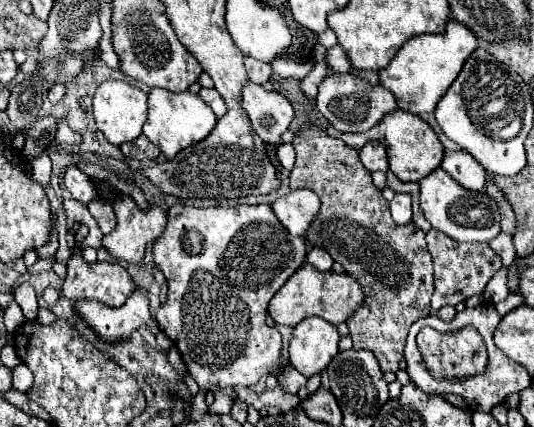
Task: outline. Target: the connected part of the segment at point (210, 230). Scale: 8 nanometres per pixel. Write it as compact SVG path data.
M173 205L169 209L169 223L165 229L165 235L161 235L155 245L153 245L153 261L155 265L163 271L169 289L173 291L173 301L167 301L159 307L157 311L157 323L159 329L175 343L175 347L181 351L181 357L187 365L189 375L195 379L195 383L201 387L201 391L209 391L209 389L219 389L219 387L227 387L227 385L255 385L263 375L275 375L279 387L285 393L297 395L297 391L301 387L307 385L307 379L303 375L299 375L287 361L281 361L281 333L275 327L269 327L265 323L267 317L267 305L271 301L271 297L285 285L285 281L303 265L305 261L305 243L299 237L291 237L285 227L279 223L279 219L275 217L275 213L271 211L269 205L239 205L239 207L187 207L187 205Z

